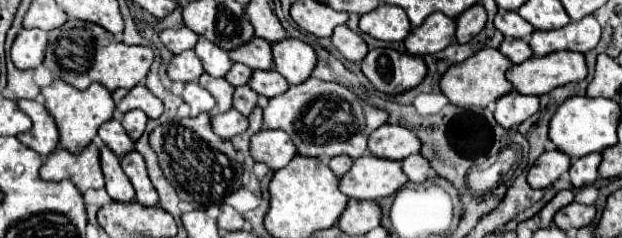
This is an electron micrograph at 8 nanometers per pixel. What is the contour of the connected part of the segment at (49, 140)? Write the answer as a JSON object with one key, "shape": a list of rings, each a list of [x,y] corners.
{"shape":[[[20,99],[18,107],[32,119],[32,129],[28,133],[18,135],[18,139],[34,149],[40,155],[50,155],[58,147],[58,127],[54,123],[54,117],[46,111],[44,105],[28,99]]]}

